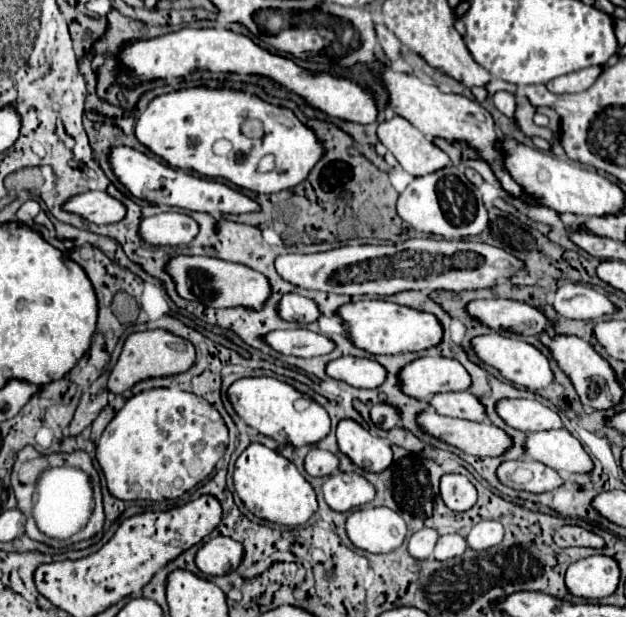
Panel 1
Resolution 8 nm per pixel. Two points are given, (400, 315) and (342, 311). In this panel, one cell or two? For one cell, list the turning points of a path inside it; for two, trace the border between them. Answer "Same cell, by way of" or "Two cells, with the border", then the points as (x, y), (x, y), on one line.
Same cell, by way of (371, 325)

